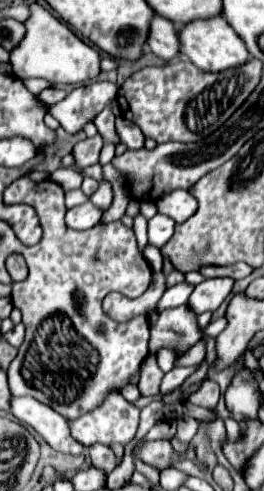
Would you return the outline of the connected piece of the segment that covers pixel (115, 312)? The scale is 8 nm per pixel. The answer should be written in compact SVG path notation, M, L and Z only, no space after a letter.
M154 272L152 278L152 286L146 290L144 296L130 300L124 298L122 294L108 294L108 298L104 298L104 312L110 314L110 318L126 322L128 318L134 318L138 314L144 314L148 310L154 310L158 300L162 298L166 290L166 278L162 272Z

